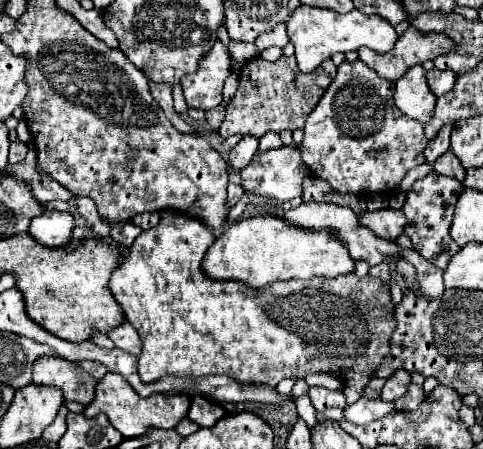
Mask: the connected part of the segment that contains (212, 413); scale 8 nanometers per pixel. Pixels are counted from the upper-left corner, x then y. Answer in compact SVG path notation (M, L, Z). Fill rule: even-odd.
M196 394L196 396L192 398L192 406L190 406L188 418L190 418L192 422L196 422L198 426L210 428L210 426L214 426L214 424L216 424L220 418L224 418L224 416L226 416L226 410L224 410L218 402L208 400L208 398L200 396L200 394Z

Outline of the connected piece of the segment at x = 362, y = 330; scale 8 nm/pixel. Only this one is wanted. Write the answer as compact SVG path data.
M166 210L160 224L152 230L144 230L134 240L130 254L122 260L118 270L114 270L110 290L144 344L138 360L142 382L150 384L164 376L198 378L226 374L240 384L276 386L278 382L272 382L270 374L288 374L286 378L304 380L312 372L326 372L338 374L336 378L346 384L344 396L348 404L354 404L372 380L378 362L382 362L386 350L390 350L390 334L396 326L390 286L380 278L358 278L356 274L310 278L308 282L288 280L258 290L244 286L244 282L210 280L200 264L212 242L214 236L206 224Z

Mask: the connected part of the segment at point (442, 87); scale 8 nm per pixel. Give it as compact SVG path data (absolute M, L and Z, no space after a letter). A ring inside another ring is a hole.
M430 70L428 74L426 74L426 80L428 80L428 86L430 86L430 90L436 94L436 96L442 96L442 94L446 94L446 92L450 92L452 90L452 86L454 86L454 82L456 82L456 74L450 74L450 70Z

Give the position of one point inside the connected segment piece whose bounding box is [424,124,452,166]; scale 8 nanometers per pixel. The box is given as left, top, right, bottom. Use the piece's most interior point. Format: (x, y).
(440, 144)

